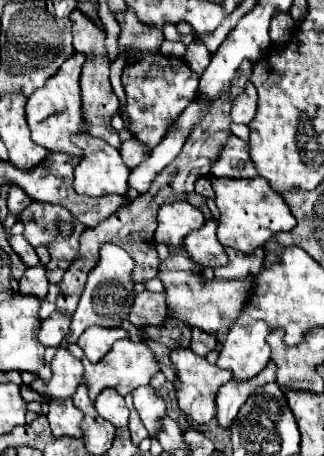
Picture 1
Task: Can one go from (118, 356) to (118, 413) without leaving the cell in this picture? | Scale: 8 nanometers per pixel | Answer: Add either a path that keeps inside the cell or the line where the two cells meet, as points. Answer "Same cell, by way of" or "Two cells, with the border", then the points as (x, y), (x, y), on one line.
Two cells, with the border (94, 402), (105, 389), (115, 390), (119, 395), (124, 396)

